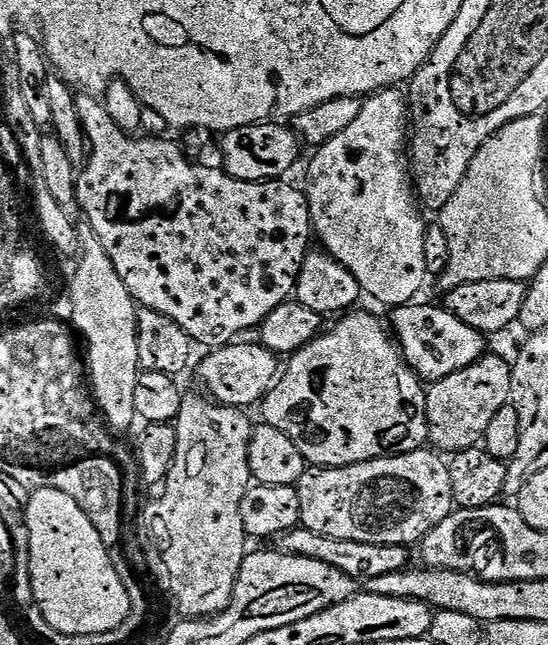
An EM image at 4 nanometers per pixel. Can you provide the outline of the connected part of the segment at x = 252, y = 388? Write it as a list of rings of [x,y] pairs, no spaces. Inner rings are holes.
[[[233,342],[224,348],[207,353],[208,357],[200,364],[200,376],[208,383],[215,399],[226,408],[251,409],[251,404],[259,405],[278,379],[282,364],[279,364],[277,353],[264,347],[263,343],[244,344]]]

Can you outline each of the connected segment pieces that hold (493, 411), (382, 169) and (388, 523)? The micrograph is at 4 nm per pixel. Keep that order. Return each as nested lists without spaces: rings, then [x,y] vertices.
[[[485,355],[469,368],[450,374],[427,385],[426,414],[428,438],[441,453],[455,454],[477,447],[488,432],[490,422],[503,408],[509,407],[512,395],[512,366],[500,356]]]
[[[393,86],[385,88],[375,94],[369,95],[367,99],[361,103],[358,118],[354,118],[354,122],[350,122],[350,126],[346,126],[346,130],[342,130],[342,134],[338,134],[334,138],[330,138],[325,144],[319,145],[315,149],[316,157],[312,160],[312,165],[308,168],[308,176],[312,179],[312,185],[306,188],[308,198],[308,209],[312,215],[312,226],[315,235],[320,236],[323,251],[328,252],[334,259],[346,266],[346,270],[350,270],[350,274],[354,274],[354,278],[358,278],[361,293],[373,296],[376,300],[381,300],[387,306],[399,306],[401,304],[410,304],[417,299],[416,296],[420,292],[420,287],[424,284],[424,279],[429,279],[430,273],[426,270],[426,223],[420,217],[422,213],[421,205],[418,203],[418,197],[414,191],[412,183],[412,174],[410,171],[410,105],[406,99],[405,93],[399,87]]]
[[[421,450],[418,452],[407,452],[401,456],[381,456],[379,460],[367,460],[365,464],[355,464],[345,468],[318,468],[309,467],[299,482],[298,491],[300,494],[300,523],[303,527],[314,530],[314,534],[322,534],[330,538],[342,538],[350,542],[362,542],[363,544],[403,544],[412,546],[412,543],[423,541],[430,530],[434,530],[454,511],[452,498],[452,487],[450,486],[450,470],[447,463],[435,451]]]

